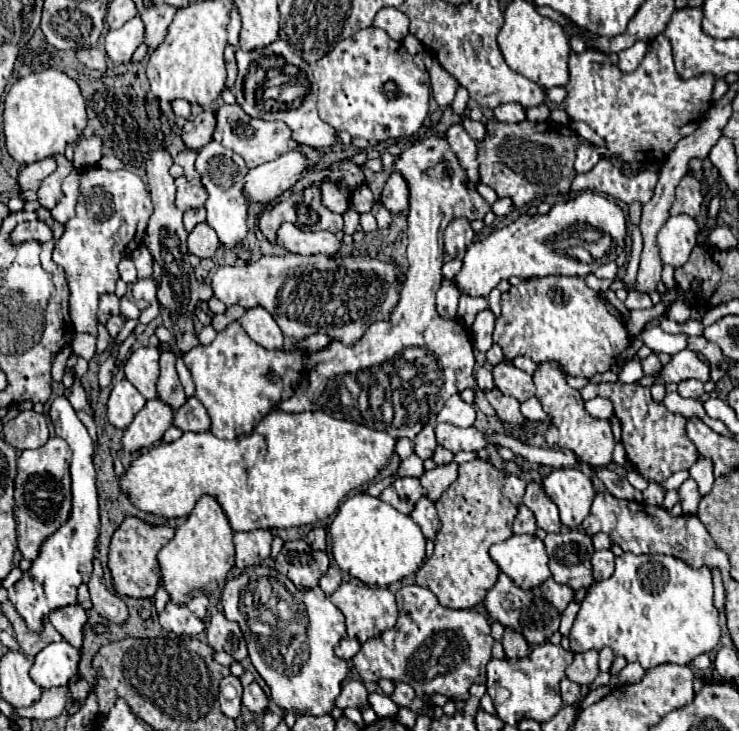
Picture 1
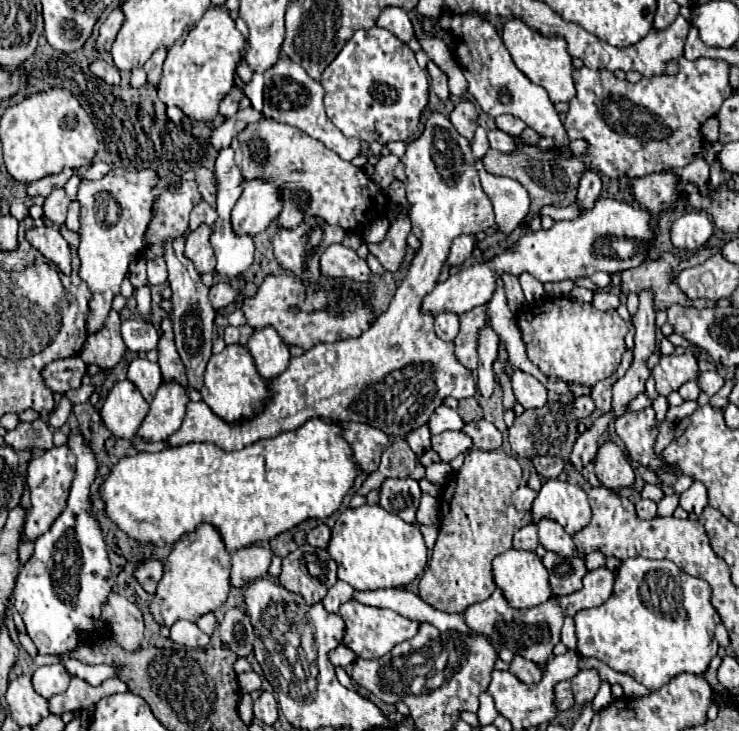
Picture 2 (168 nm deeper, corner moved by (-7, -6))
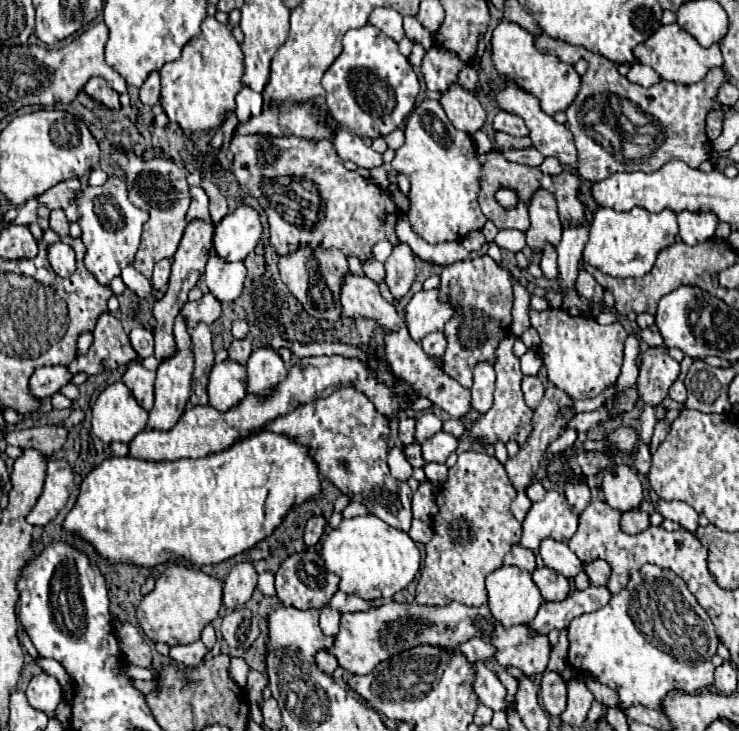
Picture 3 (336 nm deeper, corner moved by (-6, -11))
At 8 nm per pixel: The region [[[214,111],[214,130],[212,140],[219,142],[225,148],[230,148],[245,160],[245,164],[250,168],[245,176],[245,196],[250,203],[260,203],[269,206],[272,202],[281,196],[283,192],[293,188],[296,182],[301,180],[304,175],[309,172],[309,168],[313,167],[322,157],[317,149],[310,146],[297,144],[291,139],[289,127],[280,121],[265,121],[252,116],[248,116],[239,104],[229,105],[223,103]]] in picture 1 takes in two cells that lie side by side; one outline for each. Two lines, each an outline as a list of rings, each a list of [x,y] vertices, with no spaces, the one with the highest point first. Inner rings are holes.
[[[223,103],[222,106],[213,109],[213,111],[215,125],[212,140],[242,156],[245,164],[250,169],[265,164],[265,162],[276,160],[278,156],[291,150],[298,150],[298,152],[304,153],[305,157],[308,157],[309,168],[313,167],[322,157],[317,149],[297,144],[295,140],[291,139],[289,127],[280,121],[265,121],[248,116],[243,111],[243,108],[236,103],[233,105]]]
[[[291,150],[276,160],[251,168],[245,176],[245,196],[250,203],[269,206],[283,192],[293,188],[309,172],[308,157]]]

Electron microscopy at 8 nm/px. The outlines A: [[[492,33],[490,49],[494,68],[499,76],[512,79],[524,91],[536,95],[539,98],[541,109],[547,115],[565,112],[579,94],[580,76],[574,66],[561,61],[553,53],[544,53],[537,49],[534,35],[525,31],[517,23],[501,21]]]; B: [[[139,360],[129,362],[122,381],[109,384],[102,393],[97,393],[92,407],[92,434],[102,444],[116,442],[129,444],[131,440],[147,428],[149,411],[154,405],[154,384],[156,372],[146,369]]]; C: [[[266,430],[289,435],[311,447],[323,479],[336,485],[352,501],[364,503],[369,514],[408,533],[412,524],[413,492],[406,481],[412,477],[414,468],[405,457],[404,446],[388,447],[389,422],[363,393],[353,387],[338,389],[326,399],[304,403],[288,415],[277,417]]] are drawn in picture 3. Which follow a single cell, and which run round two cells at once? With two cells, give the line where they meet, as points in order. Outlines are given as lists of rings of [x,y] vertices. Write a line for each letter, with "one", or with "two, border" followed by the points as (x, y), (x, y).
A: one
B: two, border (122, 381), (135, 400), (148, 411)
C: two, border (390, 449), (386, 455), (388, 470), (393, 477), (405, 482)

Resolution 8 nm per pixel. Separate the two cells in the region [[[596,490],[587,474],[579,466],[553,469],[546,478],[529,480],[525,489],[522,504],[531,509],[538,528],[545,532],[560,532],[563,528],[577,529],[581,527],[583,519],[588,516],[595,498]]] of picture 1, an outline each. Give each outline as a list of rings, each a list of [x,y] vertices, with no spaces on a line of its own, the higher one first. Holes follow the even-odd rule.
[[[576,466],[553,469],[541,481],[543,489],[559,508],[563,528],[580,528],[596,495],[591,478]]]
[[[539,477],[527,482],[522,504],[531,509],[538,528],[542,528],[548,533],[557,533],[563,530],[559,508],[543,489],[542,481]]]

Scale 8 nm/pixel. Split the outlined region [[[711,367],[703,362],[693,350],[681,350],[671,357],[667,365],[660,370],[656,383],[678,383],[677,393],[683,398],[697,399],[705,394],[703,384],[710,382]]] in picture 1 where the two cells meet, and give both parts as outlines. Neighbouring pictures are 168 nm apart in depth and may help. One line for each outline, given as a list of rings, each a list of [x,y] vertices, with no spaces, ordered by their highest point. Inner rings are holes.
[[[686,349],[674,354],[670,362],[663,365],[656,383],[667,385],[667,383],[678,383],[689,379],[706,383],[710,382],[710,378],[709,363],[701,361],[693,350]]]
[[[696,379],[685,380],[683,382],[678,382],[678,390],[676,391],[680,396],[683,396],[683,398],[701,398],[701,396],[705,394],[703,384],[704,382],[700,382]]]

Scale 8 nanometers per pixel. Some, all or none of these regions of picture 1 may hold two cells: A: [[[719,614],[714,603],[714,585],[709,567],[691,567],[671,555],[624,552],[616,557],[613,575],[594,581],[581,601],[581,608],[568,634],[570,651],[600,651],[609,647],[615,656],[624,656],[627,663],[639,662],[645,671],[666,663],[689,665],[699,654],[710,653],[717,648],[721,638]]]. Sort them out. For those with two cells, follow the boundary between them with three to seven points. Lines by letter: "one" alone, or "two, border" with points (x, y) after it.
A: one

